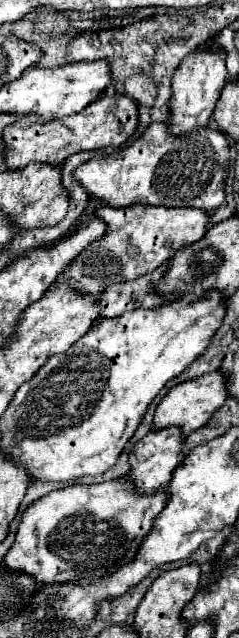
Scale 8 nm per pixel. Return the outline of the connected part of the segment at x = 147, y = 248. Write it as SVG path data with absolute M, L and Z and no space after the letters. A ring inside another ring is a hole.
M98 207L96 215L106 221L108 231L104 239L92 243L76 261L56 279L68 281L70 287L82 293L100 295L108 285L136 279L160 267L176 251L200 241L210 225L210 213L192 207Z

